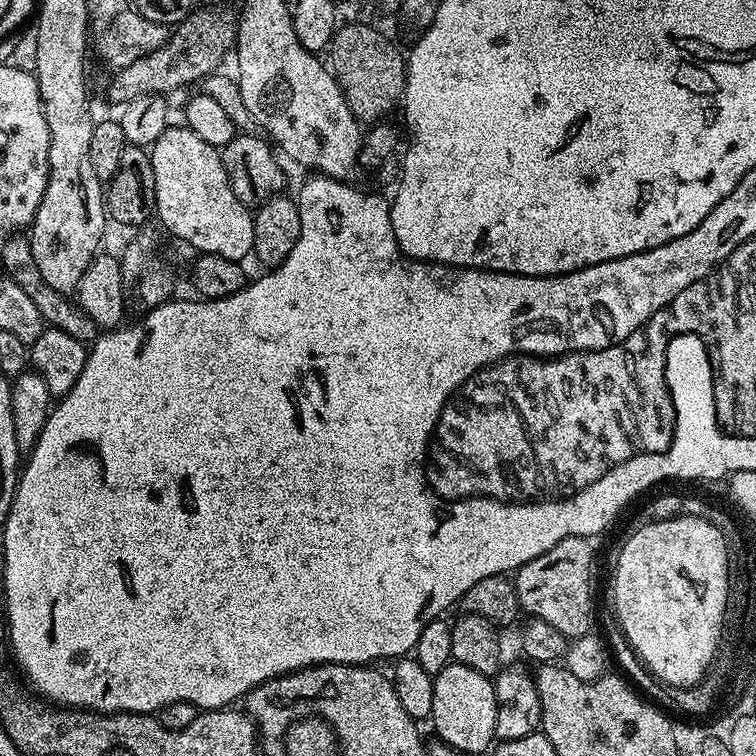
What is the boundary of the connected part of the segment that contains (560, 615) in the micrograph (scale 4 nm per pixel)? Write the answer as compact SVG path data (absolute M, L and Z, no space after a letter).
M567 536L546 554L538 554L516 569L514 583L521 609L560 630L564 637L575 638L593 631L592 627L592 548L582 536Z

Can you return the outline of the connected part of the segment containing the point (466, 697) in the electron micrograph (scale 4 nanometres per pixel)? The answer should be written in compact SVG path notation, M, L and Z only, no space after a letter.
M458 663L447 664L433 679L434 706L430 717L430 725L437 732L439 743L448 744L462 754L468 752L487 753L496 740L496 686L489 677L478 674L478 670L470 670L470 666Z

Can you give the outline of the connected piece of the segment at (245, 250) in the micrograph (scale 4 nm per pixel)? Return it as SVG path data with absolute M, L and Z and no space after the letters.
M170 126L150 146L156 191L155 215L197 253L218 254L237 262L251 257L254 246L254 216L249 205L234 194L226 178L221 149L210 146L187 126Z

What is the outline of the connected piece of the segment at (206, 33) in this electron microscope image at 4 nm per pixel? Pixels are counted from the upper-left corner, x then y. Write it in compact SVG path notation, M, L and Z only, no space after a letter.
M216 8L189 12L181 24L171 29L166 43L154 50L154 54L146 54L146 58L138 58L138 62L130 62L130 66L115 73L116 77L108 84L109 98L116 106L123 106L139 96L167 94L178 87L192 86L195 80L203 81L221 67L224 55L233 51L237 19L235 11L219 12Z

